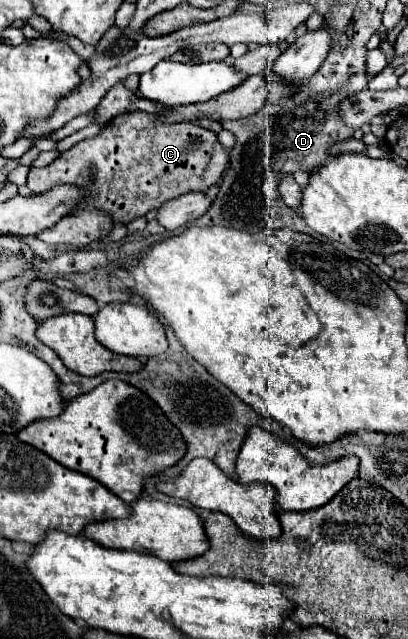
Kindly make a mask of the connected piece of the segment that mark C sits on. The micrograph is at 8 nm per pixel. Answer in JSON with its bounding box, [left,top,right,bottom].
[27,112,229,222]

